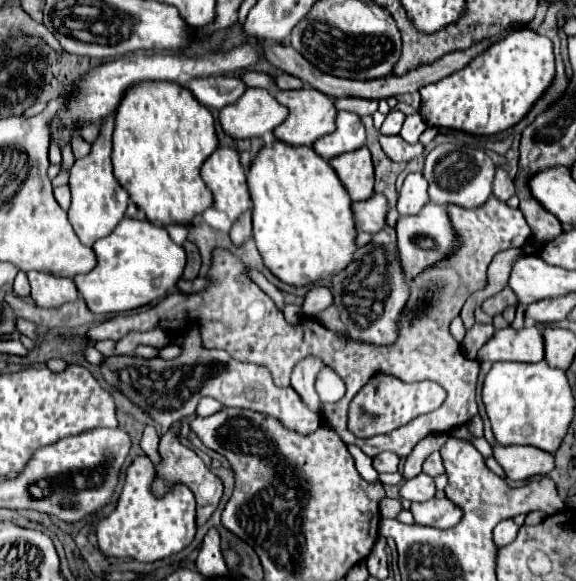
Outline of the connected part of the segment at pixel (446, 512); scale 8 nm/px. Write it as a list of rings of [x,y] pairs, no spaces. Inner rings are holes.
[[[446,497],[430,499],[424,503],[412,503],[410,507],[414,515],[414,523],[430,525],[430,527],[454,527],[456,521],[462,519],[462,511]]]

